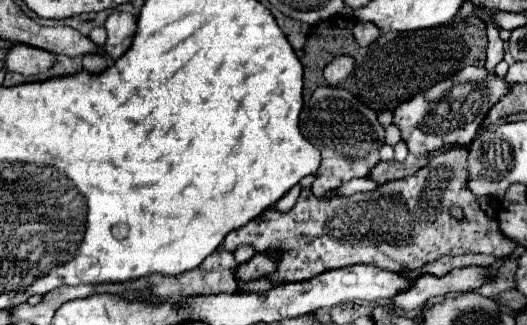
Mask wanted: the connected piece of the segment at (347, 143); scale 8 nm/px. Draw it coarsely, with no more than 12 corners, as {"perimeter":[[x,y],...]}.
{"perimeter":[[319,87],[301,113],[321,151],[317,197],[367,177],[385,127],[341,87]]}

